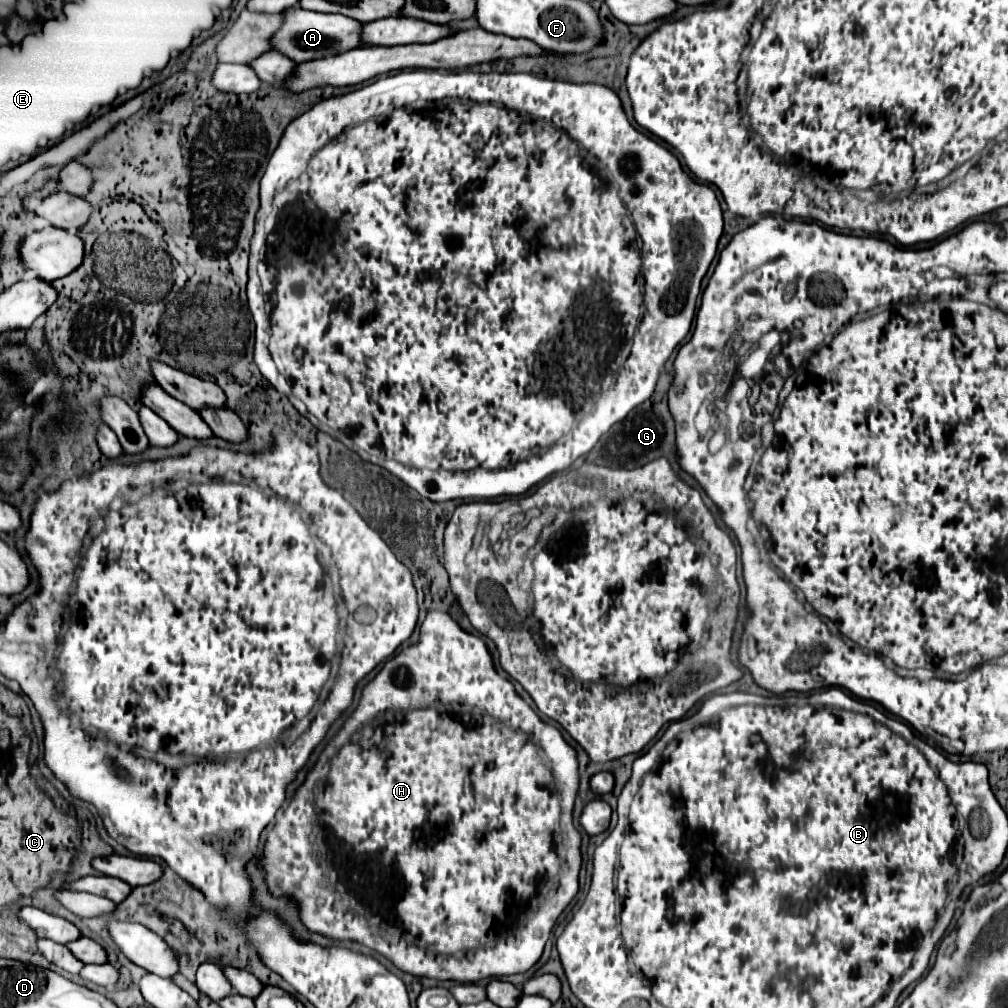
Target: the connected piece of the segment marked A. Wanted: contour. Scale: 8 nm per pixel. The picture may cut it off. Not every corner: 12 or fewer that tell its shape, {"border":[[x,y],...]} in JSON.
{"border":[[284,12],[274,50],[296,62],[362,46],[358,20]]}

